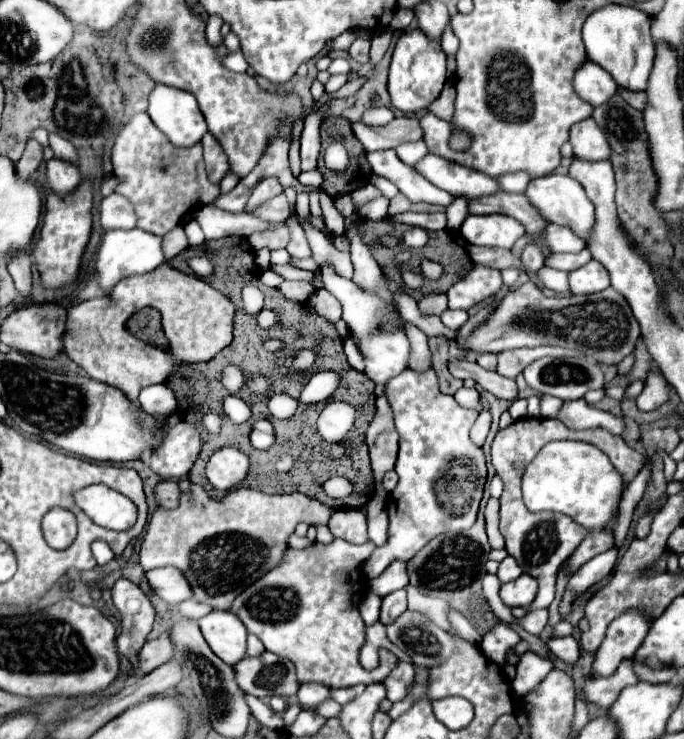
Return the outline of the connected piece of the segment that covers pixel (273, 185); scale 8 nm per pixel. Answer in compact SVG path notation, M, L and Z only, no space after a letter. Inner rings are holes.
M268 177L268 179L260 181L260 183L256 185L256 189L254 189L254 193L252 193L252 197L250 197L250 201L248 201L248 205L246 205L244 211L252 213L254 207L258 207L260 203L268 201L270 197L280 195L282 191L284 191L284 187L282 187L282 185L278 183L278 179L274 179L274 177Z

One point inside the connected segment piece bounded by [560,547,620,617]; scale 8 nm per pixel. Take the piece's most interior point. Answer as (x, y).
(597, 568)

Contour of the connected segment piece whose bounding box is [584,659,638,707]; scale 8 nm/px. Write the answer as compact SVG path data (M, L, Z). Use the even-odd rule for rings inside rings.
M626 659L622 661L622 665L616 669L614 675L610 677L590 677L590 681L586 683L586 689L584 689L584 697L586 701L590 703L596 703L600 707L610 707L620 691L632 683L638 683L636 675L632 673L632 661Z

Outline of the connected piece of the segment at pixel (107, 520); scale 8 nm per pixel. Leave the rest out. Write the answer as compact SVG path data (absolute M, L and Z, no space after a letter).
M91 485L74 493L74 503L106 529L124 531L136 521L136 506L124 495L105 485Z

